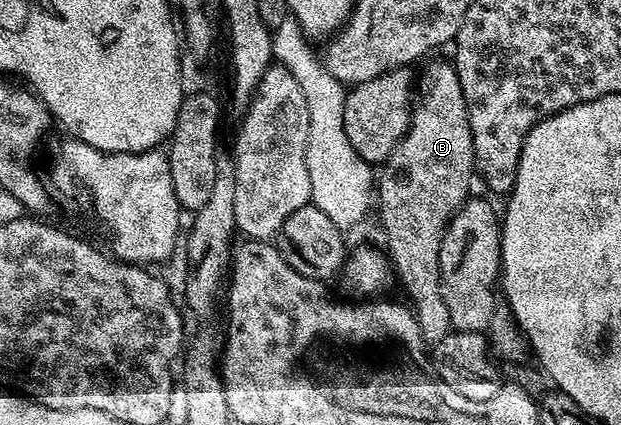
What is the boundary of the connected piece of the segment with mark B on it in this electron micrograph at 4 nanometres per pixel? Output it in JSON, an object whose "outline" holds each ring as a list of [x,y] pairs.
{"outline":[[[449,59],[434,60],[419,76],[417,73],[410,128],[380,171],[376,176],[376,212],[378,208],[382,215],[385,251],[393,275],[398,275],[403,290],[410,295],[420,334],[433,346],[452,332],[442,297],[440,242],[450,219],[471,195],[470,179],[476,176],[464,90],[460,90],[460,78]]]}

